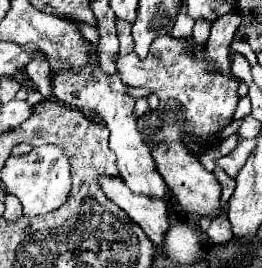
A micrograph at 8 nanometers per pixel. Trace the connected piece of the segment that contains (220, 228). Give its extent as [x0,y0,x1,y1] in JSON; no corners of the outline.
[207,213,233,245]

